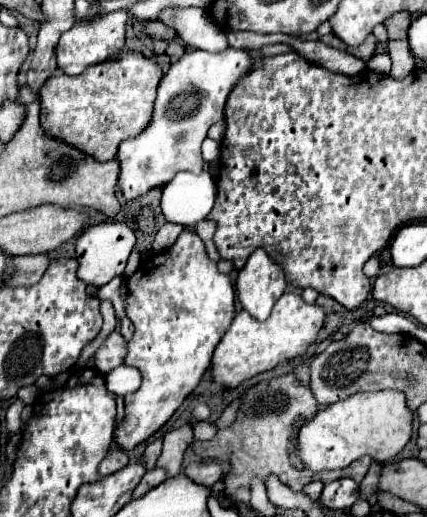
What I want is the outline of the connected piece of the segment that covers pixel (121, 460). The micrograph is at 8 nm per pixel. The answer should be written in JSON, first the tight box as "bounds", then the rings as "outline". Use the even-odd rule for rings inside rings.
{"bounds":[99,448,129,478],"outline":[[[113,448],[113,450],[107,454],[107,458],[99,464],[99,474],[101,474],[101,478],[103,478],[103,476],[109,476],[109,474],[113,474],[113,472],[125,468],[127,464],[129,464],[127,454],[125,454],[123,450]]]}

